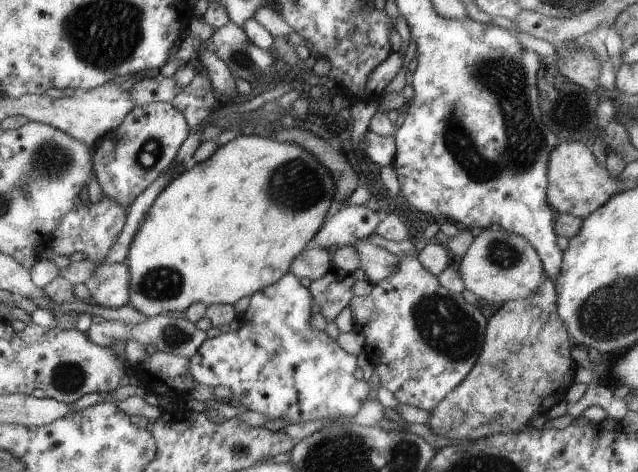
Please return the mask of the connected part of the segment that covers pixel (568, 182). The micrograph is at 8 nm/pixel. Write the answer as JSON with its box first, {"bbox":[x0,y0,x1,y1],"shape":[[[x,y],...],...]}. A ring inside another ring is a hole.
{"bbox":[548,141,622,219],"shape":[[[564,141],[556,145],[548,163],[548,201],[560,214],[574,215],[586,219],[596,209],[603,207],[615,195],[622,193],[622,175],[612,175],[608,169],[599,164],[594,157],[592,147],[578,141]]]}

